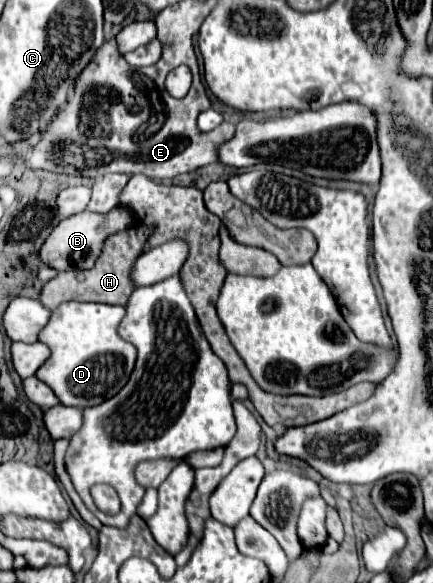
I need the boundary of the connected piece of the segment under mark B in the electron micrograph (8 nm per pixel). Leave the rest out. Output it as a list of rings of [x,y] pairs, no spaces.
[[[116,207],[108,215],[98,215],[98,213],[92,213],[92,211],[82,211],[82,213],[70,215],[66,219],[62,219],[52,229],[52,233],[46,237],[44,245],[40,247],[40,261],[44,265],[56,269],[56,271],[90,269],[94,265],[94,261],[98,259],[98,255],[100,255],[100,249],[102,249],[102,243],[104,243],[106,235],[122,231],[130,225],[134,225],[134,217],[124,207]]]

